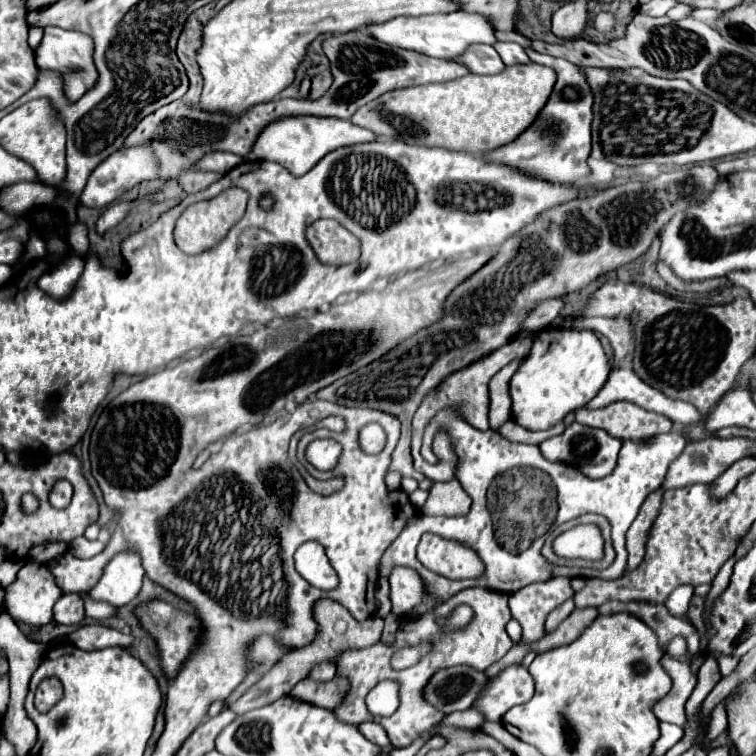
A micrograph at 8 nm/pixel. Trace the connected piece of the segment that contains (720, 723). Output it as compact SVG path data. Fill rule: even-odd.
M727 698L714 708L714 718L712 718L710 724L708 724L708 734L706 734L706 738L700 742L702 748L708 746L712 740L716 740L716 738L728 728L728 720L726 720L726 704Z

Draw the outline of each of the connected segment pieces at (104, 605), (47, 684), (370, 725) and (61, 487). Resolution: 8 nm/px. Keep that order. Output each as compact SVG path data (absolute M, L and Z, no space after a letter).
M82 592L80 594L82 600L84 600L84 608L86 608L86 616L90 618L96 618L96 620L102 620L102 618L108 618L114 614L114 608L108 606L108 602L96 602L90 598L88 592Z
M56 677L44 679L35 693L34 706L38 712L47 712L63 696L63 687Z
M364 722L364 724L358 724L358 730L366 736L366 740L384 746L384 730L382 730L376 722Z
M58 480L58 482L52 486L50 496L48 496L50 504L56 504L56 508L68 506L70 498L72 498L72 486L70 486L68 480Z

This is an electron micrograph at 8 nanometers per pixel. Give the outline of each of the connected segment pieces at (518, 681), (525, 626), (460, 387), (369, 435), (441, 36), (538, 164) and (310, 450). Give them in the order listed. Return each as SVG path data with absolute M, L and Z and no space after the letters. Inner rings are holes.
M522 662L506 666L498 676L488 678L472 708L480 710L488 722L500 722L506 710L524 704L534 694L534 680Z
M554 576L546 582L534 582L509 595L508 606L512 617L522 627L522 638L518 644L530 644L544 636L544 618L548 612L564 604L574 596L570 578Z
M516 340L508 342L506 346L502 348L496 348L492 354L488 354L488 358L482 358L480 362L476 364L470 364L454 374L450 374L444 382L444 386L440 386L440 390L432 390L428 394L428 398L420 404L418 412L414 414L414 420L412 420L412 458L414 458L414 468L420 470L426 478L432 478L432 480L452 480L454 478L454 466L444 466L444 464L428 464L422 454L420 454L420 446L422 446L422 434L424 434L424 426L444 408L454 408L458 410L458 414L472 426L476 426L478 430L488 430L488 382L490 378L502 370L506 364L510 364L512 360L516 360L520 354L516 354Z
M370 423L359 434L359 444L367 454L377 454L386 443L386 435L380 425Z
M464 10L448 12L448 14L428 14L428 16L398 16L388 22L368 24L360 30L388 46L398 46L404 50L432 56L432 58L454 58L462 54L466 46L470 44L478 44L478 42L494 44L496 42L494 26L488 22L488 18L480 14L468 14Z
M524 48L524 50L532 62L550 66L552 70L556 70L558 80L554 84L554 90L552 90L546 106L540 110L540 114L536 116L532 126L528 126L514 142L486 152L484 158L492 164L510 166L530 178L540 178L544 182L566 184L566 186L584 184L590 180L588 156L592 152L592 138L590 138L592 92L590 92L590 86L578 66L574 66L562 58L540 54L532 48Z
M314 440L306 448L306 460L318 470L332 470L338 464L342 446L336 440Z

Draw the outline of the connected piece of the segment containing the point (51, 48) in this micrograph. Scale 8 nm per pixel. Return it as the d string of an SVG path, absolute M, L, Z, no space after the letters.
M48 26L48 28L44 28L44 38L34 54L36 54L36 66L40 70L58 72L62 76L64 96L68 98L68 102L78 102L84 96L84 92L88 92L98 80L98 70L92 60L94 46L92 46L92 38L88 34Z

